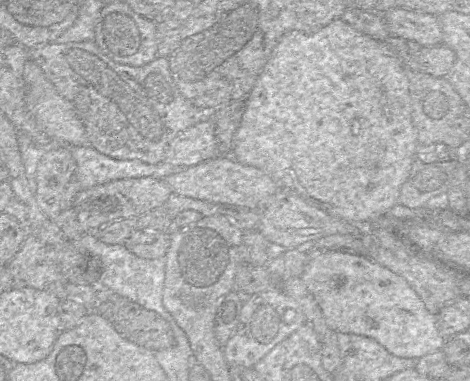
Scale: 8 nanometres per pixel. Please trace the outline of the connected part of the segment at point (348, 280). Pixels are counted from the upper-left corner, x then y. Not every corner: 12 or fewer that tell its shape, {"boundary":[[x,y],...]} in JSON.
{"boundary":[[311,249],[300,277],[334,332],[420,359],[446,343],[408,282]]}

